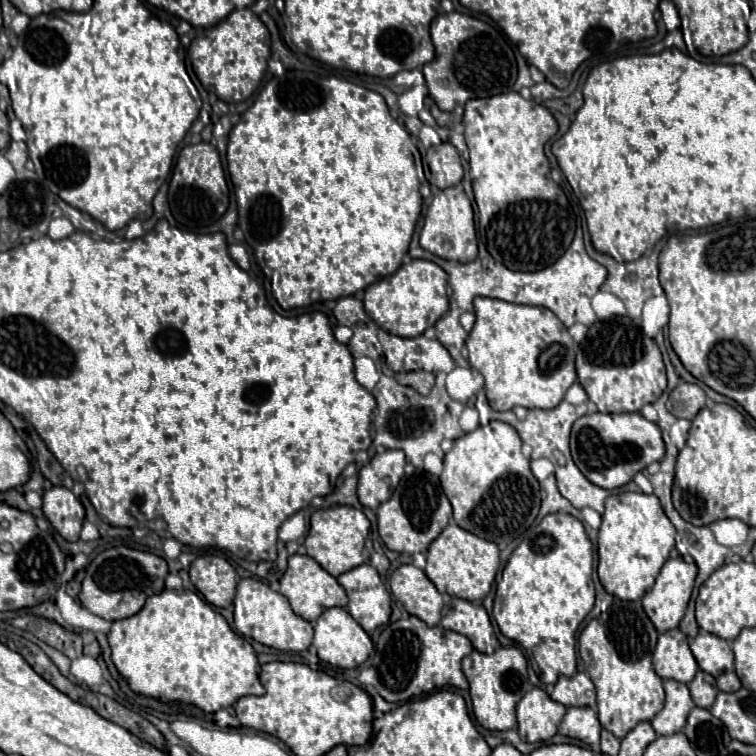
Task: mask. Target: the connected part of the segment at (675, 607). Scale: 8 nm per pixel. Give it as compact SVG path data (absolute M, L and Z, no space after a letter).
M682 556L676 558L668 558L660 570L660 574L656 576L656 584L644 594L642 598L642 606L648 614L648 618L654 622L658 632L666 632L678 626L678 622L682 620L692 588L694 588L694 580L698 574L698 566L694 562L686 562Z

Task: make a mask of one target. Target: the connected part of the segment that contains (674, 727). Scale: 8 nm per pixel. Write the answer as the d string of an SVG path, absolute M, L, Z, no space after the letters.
M676 680L664 682L665 704L664 708L654 716L652 726L656 734L674 734L684 728L688 712L694 708L690 698L688 686Z

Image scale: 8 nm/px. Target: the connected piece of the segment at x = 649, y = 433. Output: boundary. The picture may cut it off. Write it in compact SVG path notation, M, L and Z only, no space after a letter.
M634 412L634 414L586 414L582 418L578 418L572 426L572 438L570 438L570 448L572 448L572 458L576 462L576 466L580 468L580 472L596 486L600 488L620 488L626 482L630 482L634 478L636 472L644 470L650 462L662 460L664 456L664 442L662 442L662 432L660 428L646 420L642 414Z

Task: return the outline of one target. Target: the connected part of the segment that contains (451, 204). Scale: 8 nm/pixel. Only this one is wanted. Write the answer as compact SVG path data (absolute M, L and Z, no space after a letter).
M452 186L440 190L426 212L424 226L420 230L420 246L444 260L456 260L456 262L470 262L478 256L478 244L476 244L476 228L474 228L474 212L468 196L464 194L462 186Z

